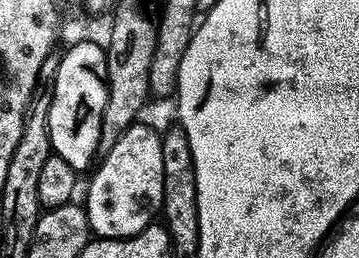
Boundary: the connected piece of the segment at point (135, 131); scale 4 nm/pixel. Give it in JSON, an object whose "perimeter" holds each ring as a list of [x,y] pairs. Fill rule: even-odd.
{"perimeter":[[[133,123],[125,130],[125,134],[117,138],[117,142],[113,142],[111,148],[102,153],[97,167],[90,173],[91,185],[87,188],[87,201],[85,201],[87,221],[96,237],[105,240],[124,240],[136,236],[160,215],[165,190],[165,169],[161,159],[162,141],[162,135],[149,126]]]}

